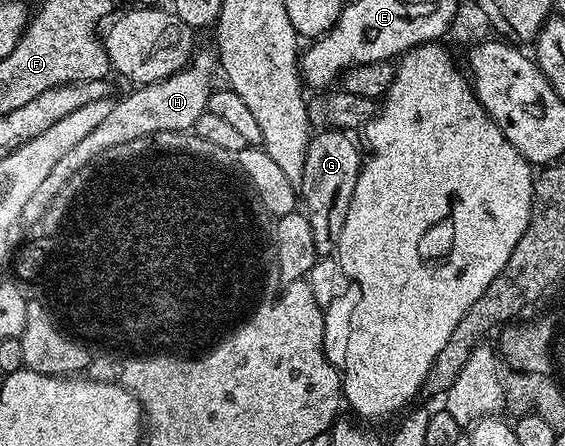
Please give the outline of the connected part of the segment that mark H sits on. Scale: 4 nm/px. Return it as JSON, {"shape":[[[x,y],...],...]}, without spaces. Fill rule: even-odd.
{"shape":[[[196,50],[191,57],[191,62],[177,73],[165,77],[156,83],[145,83],[131,89],[124,99],[115,99],[112,102],[109,113],[96,127],[82,139],[78,145],[73,145],[53,165],[53,170],[49,172],[49,177],[41,181],[41,185],[29,197],[29,202],[25,204],[23,219],[38,221],[47,211],[47,206],[61,193],[61,189],[85,165],[89,165],[101,153],[113,149],[117,145],[125,145],[125,141],[137,141],[137,137],[147,138],[148,135],[166,136],[168,133],[187,133],[192,130],[197,121],[207,111],[207,102],[213,90],[211,78],[217,75],[217,55],[214,50]]]}

